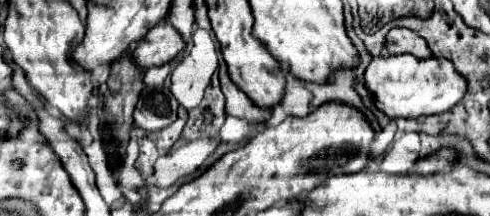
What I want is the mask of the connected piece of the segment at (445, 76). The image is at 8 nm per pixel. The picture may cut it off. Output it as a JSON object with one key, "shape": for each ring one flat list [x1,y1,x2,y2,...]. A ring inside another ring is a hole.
{"shape":[[393,55,389,59,373,59,371,65,365,71,365,85,375,97,375,105,387,115,387,117,419,117,419,115,435,115,449,111,463,99,467,93,467,79,459,75,449,59,415,59,415,55]]}

